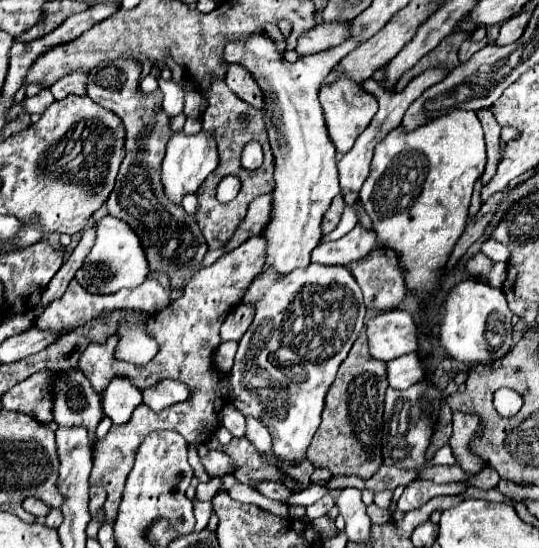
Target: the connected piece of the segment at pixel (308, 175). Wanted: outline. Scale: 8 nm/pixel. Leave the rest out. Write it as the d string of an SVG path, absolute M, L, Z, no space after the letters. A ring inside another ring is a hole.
M251 36L247 42L231 42L225 48L225 60L247 68L265 94L265 124L275 156L275 192L273 218L263 232L263 238L267 240L267 260L263 270L273 266L277 272L287 274L307 266L311 262L311 250L319 244L323 234L321 218L331 200L341 194L337 152L327 134L317 90L333 66L359 44L361 42L355 42L355 38L349 38L323 54L313 54L313 58L293 64L279 56L269 36Z

